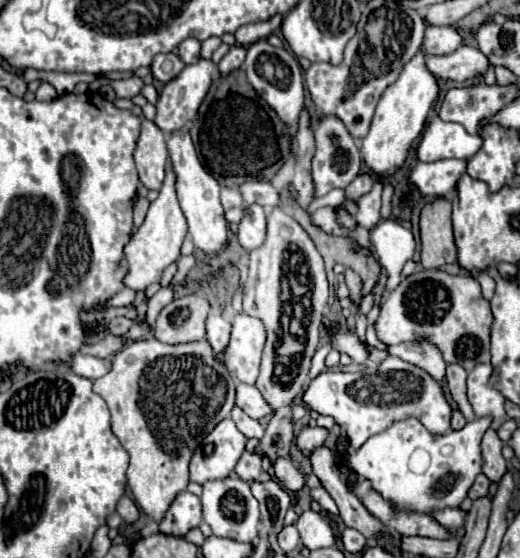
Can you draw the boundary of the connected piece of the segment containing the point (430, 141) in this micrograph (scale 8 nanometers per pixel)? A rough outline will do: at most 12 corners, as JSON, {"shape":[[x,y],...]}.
{"shape":[[433,116],[417,146],[419,162],[465,160],[481,138]]}

